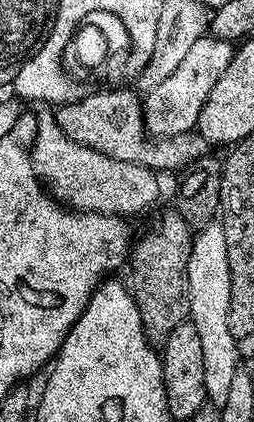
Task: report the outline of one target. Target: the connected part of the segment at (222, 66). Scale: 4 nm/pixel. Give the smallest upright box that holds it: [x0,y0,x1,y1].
[142,35,234,139]

